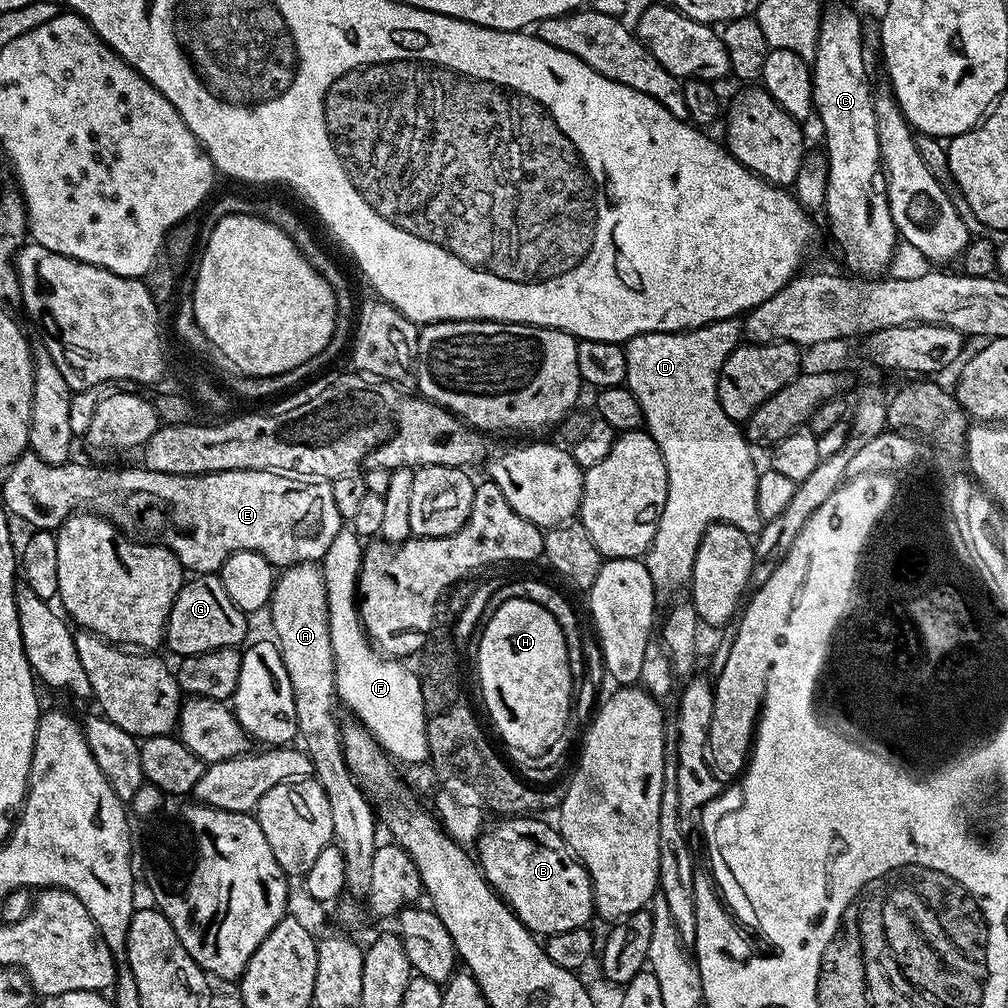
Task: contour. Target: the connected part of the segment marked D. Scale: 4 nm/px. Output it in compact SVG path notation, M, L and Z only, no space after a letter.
M739 319L719 320L689 332L647 332L627 341L626 362L628 378L626 386L640 403L646 431L658 442L662 458L666 462L668 493L666 506L656 523L656 533L642 559L652 579L652 585L661 593L687 589L692 583L692 570L696 550L702 534L712 524L733 524L743 532L759 533L762 521L758 514L758 467L752 457L754 451L747 435L737 421L731 420L718 402L718 378L720 368L728 355L742 340L742 324Z

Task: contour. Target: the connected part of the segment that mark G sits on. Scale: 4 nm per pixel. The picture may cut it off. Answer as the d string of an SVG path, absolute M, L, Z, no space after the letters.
M196 574L189 584L188 581L181 583L180 592L168 612L163 639L176 658L197 656L219 648L236 648L245 643L244 635L248 632L245 613L228 597L225 581L220 578L216 574Z

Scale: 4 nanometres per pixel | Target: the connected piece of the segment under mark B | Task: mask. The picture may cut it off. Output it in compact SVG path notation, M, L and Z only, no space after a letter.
M512 814L497 820L500 821L493 828L492 825L485 827L480 833L478 863L484 877L496 889L500 899L511 908L512 913L540 938L591 925L596 911L592 879L583 864L576 859L572 849L568 847L568 843L560 837L559 831L544 821L547 819L537 818L532 814Z

